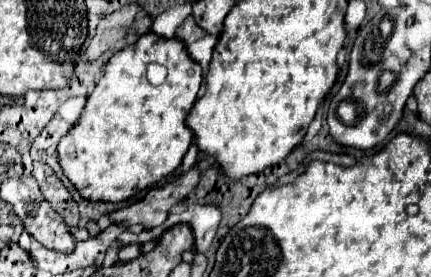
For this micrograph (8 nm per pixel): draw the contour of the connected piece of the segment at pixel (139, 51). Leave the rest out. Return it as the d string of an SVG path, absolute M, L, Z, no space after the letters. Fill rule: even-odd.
M148 32L146 36L140 36L138 42L116 52L108 60L104 76L96 84L94 92L88 96L80 120L58 144L60 166L68 176L68 180L78 188L78 192L86 200L122 202L174 174L180 168L184 154L192 144L192 130L186 126L186 118L198 98L200 86L202 86L202 68L198 62L190 58L184 42L178 38L162 38L154 32ZM150 62L158 62L168 68L164 84L152 86L146 80L146 66Z

